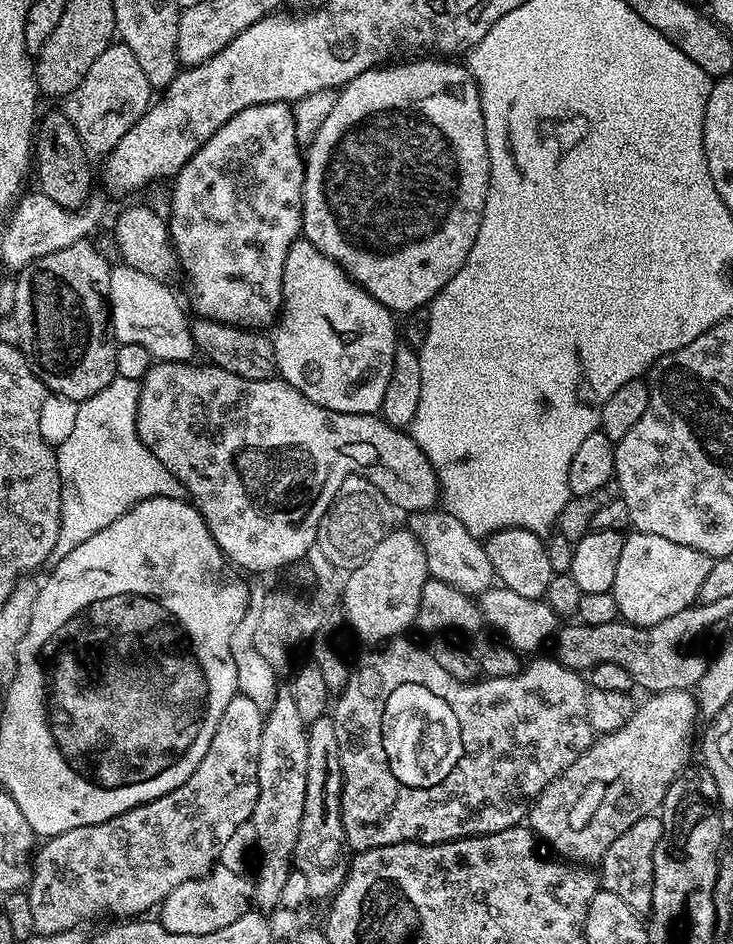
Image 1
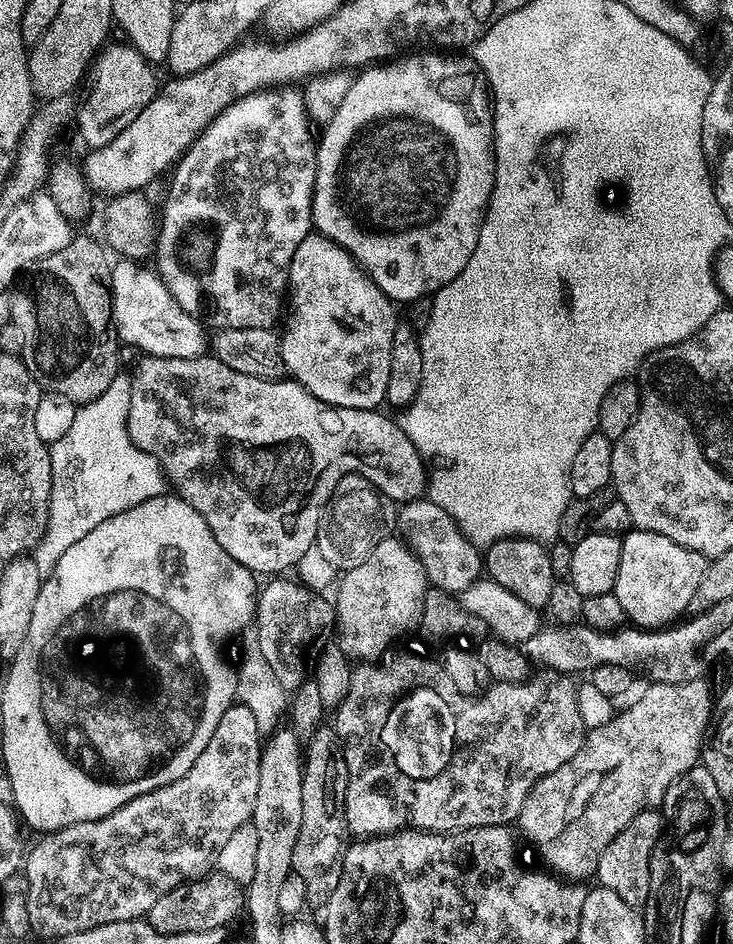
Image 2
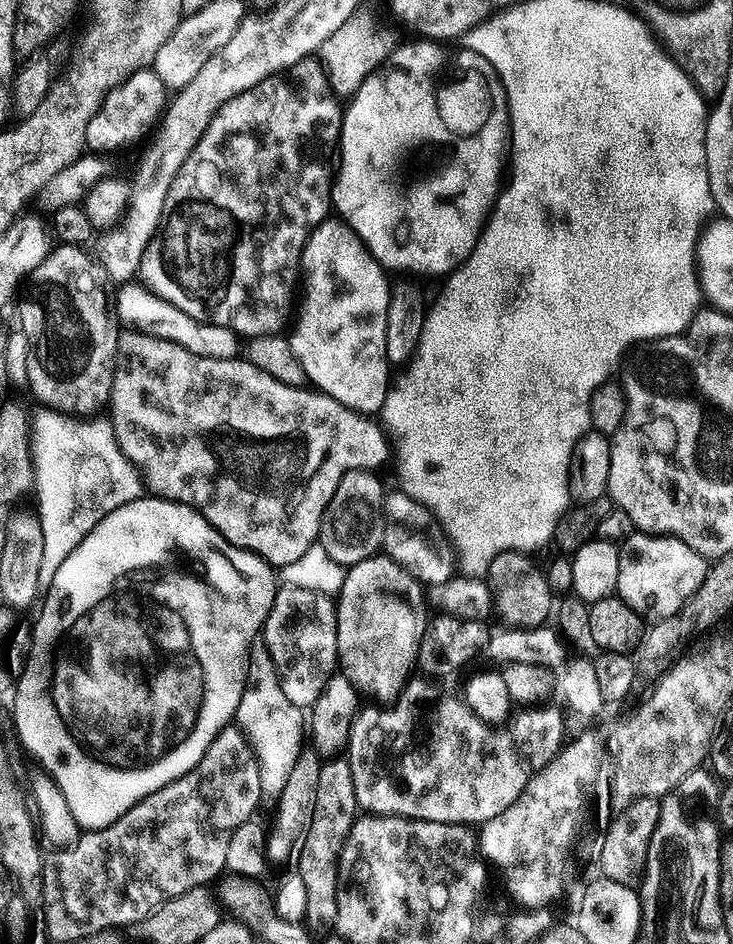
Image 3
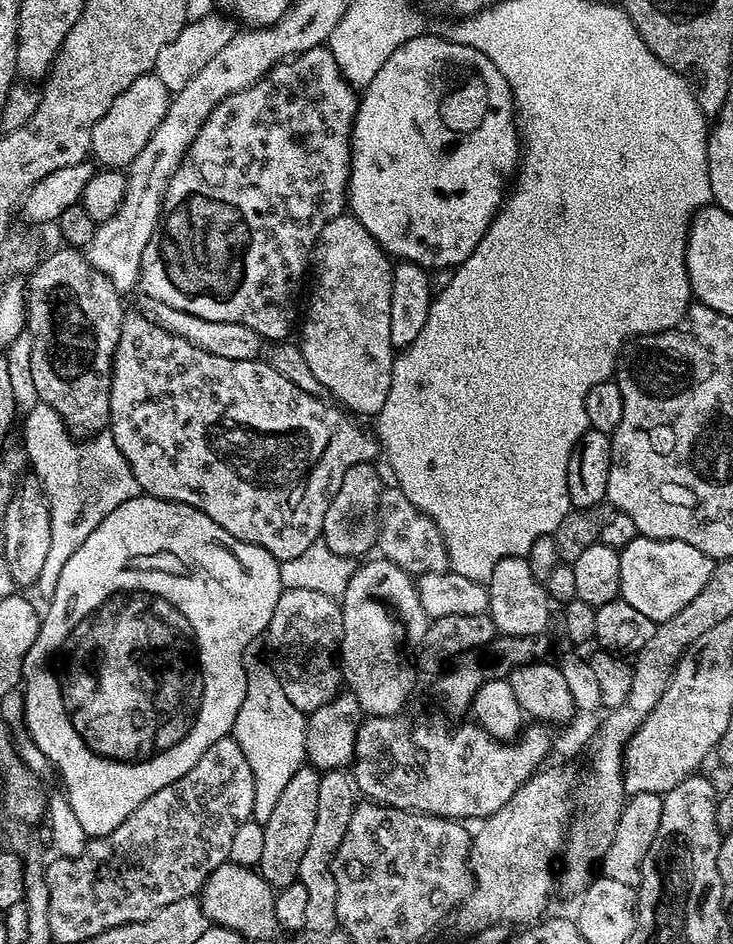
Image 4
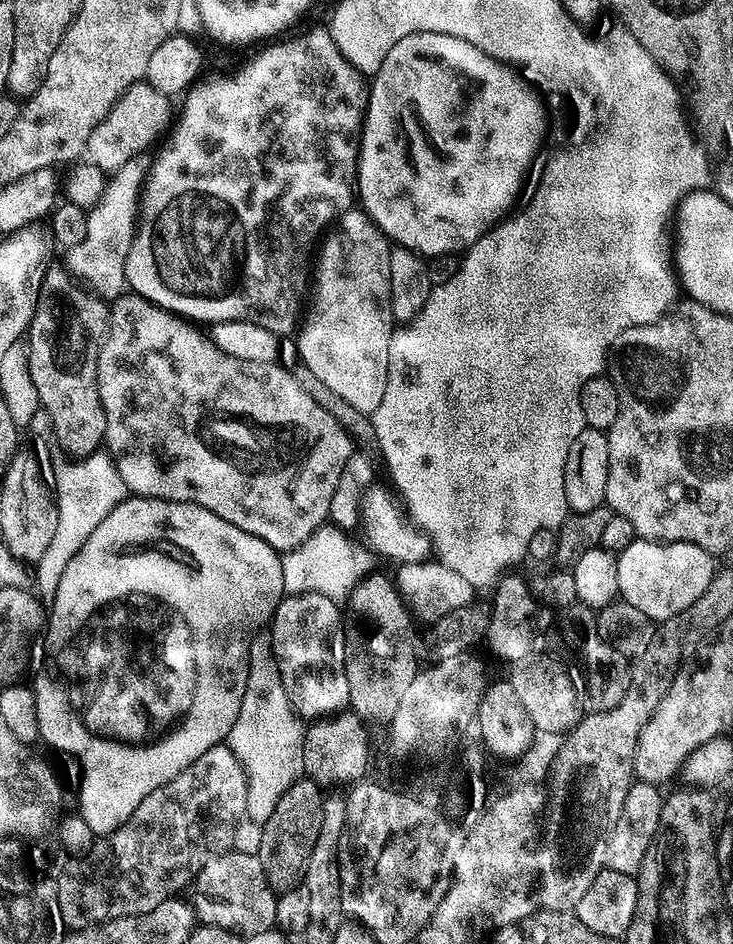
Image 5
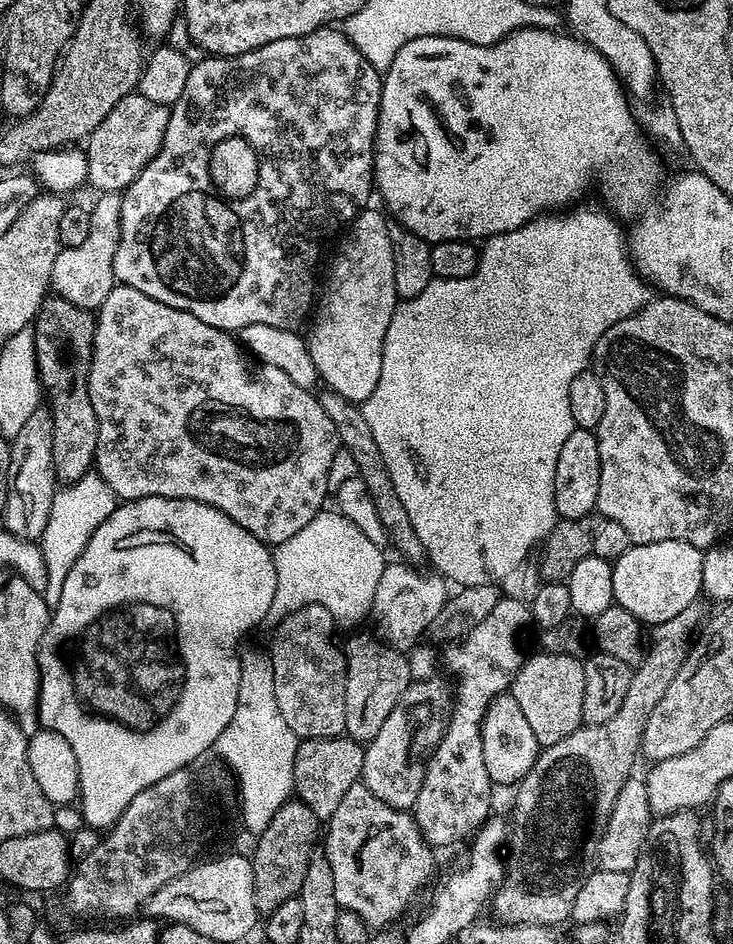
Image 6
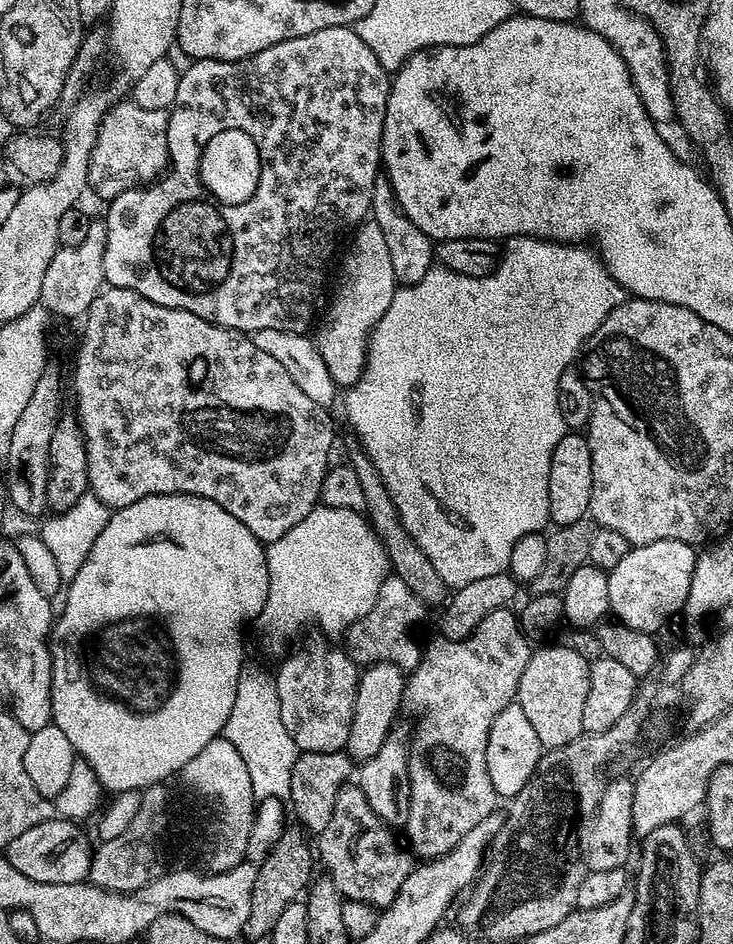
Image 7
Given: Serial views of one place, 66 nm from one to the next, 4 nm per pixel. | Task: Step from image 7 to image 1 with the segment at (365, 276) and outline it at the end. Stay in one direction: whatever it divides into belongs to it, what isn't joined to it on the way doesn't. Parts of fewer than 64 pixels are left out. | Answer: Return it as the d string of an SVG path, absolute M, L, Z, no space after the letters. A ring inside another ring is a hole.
M295 240L290 246L290 254L286 254L284 303L278 320L280 329L271 337L279 379L326 410L363 416L379 413L384 406L398 347L396 324L392 319L392 309L364 291L333 257L325 256L309 240Z

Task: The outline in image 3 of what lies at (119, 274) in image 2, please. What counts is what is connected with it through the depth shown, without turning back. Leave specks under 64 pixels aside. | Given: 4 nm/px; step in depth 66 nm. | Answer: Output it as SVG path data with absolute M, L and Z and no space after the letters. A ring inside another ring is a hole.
M124 282L114 292L114 312L124 326L131 326L135 331L146 336L152 336L155 340L169 340L170 342L190 350L195 356L206 358L218 358L219 360L230 360L237 355L236 340L237 333L228 327L223 328L217 324L199 324L190 314L178 310L170 302L166 302L156 293L150 291L147 286L140 282Z

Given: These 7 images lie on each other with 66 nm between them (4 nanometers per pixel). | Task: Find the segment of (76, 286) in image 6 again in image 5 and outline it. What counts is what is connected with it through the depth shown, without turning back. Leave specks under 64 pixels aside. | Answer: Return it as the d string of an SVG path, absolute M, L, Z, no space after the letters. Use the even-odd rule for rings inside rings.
M147 155L132 156L105 183L95 205L87 209L88 221L86 238L78 246L67 249L69 273L81 285L87 286L95 295L105 302L111 302L125 295L126 281L124 266L126 254L132 245L138 224L138 205L142 195L146 173L150 167ZM89 284L89 285L88 285Z

